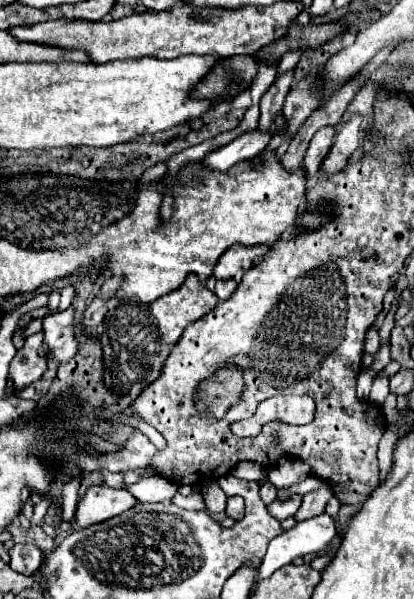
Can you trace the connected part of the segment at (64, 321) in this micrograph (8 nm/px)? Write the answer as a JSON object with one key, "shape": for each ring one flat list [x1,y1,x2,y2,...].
{"shape":[[66,309,62,313,46,315,44,321,44,341,52,351,50,365,58,365,62,361,68,361,78,351,78,339,74,335,74,309]]}

